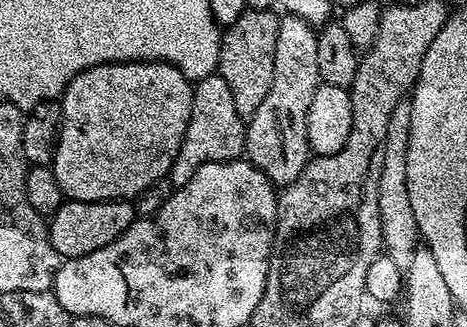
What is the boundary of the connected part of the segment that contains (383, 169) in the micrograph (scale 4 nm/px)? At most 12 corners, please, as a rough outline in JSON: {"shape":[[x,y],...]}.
{"shape":[[411,98],[393,109],[376,191],[382,243],[399,265],[418,246],[408,192]]}

